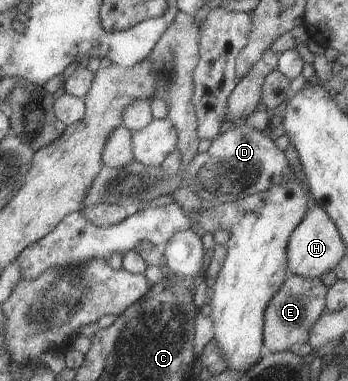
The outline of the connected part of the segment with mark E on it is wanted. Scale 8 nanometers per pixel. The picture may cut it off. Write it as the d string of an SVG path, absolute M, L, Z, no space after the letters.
M286 274L282 285L268 302L263 315L263 348L269 353L288 351L294 344L307 342L310 328L325 312L326 288L318 277Z

